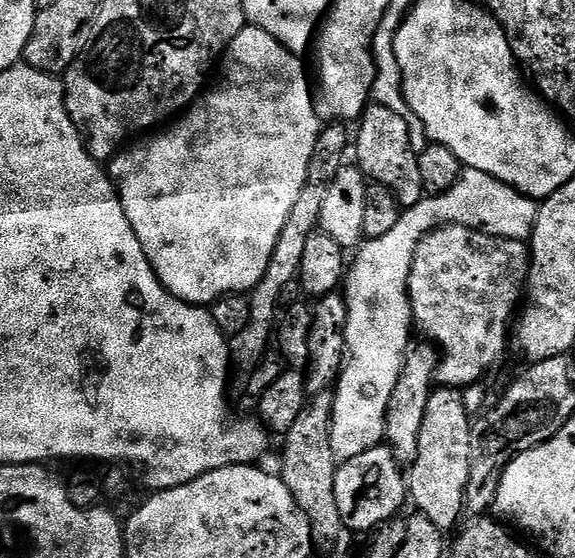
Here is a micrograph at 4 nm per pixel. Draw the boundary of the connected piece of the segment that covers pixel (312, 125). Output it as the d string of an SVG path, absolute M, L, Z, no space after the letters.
M247 24L246 28L240 31L240 35L232 39L226 52L222 54L216 76L213 78L214 86L212 81L198 100L177 118L178 125L164 130L163 133L155 132L150 135L155 137L147 136L142 139L147 141L142 141L139 145L131 144L123 148L118 156L109 162L110 179L118 191L118 198L124 207L124 215L128 215L128 223L132 223L132 231L136 231L136 239L140 239L140 247L144 247L144 255L148 255L148 263L154 269L162 286L181 301L187 301L189 305L210 307L230 293L246 295L256 288L268 270L269 260L272 259L277 240L288 221L288 215L291 214L292 207L305 189L309 175L309 160L312 159L313 148L316 147L317 137L321 135L324 125L316 108L311 78L310 81L306 78L306 73L298 61L301 61L299 54L290 53L277 39L268 35L268 31Z

